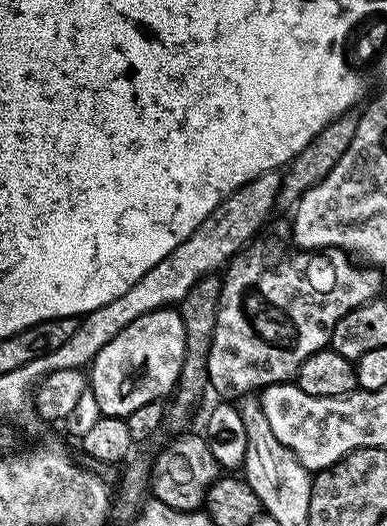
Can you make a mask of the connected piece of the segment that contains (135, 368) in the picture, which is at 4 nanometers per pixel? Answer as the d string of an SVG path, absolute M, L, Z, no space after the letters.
M161 307L158 311L143 313L127 325L127 329L119 329L103 349L93 359L91 370L87 375L87 383L91 388L101 415L120 415L127 417L139 409L139 405L147 405L147 401L164 400L177 386L177 378L183 369L185 356L185 329L180 310L173 307Z

